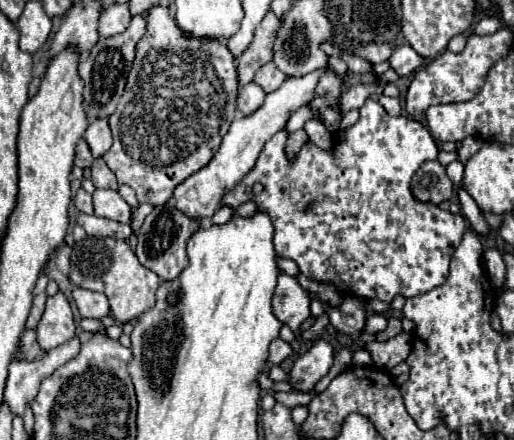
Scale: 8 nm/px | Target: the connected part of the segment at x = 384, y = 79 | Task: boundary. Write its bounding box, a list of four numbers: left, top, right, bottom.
[339,69,399,113]

